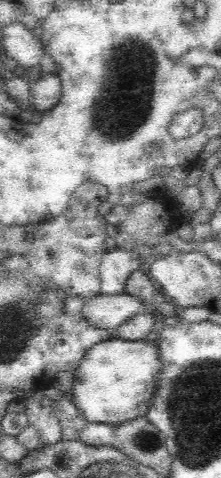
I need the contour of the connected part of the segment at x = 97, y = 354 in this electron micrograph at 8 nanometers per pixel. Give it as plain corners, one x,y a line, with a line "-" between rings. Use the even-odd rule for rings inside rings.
152,338
145,341
105,340
94,344
74,370
72,401
89,422
109,425
147,414
162,366

